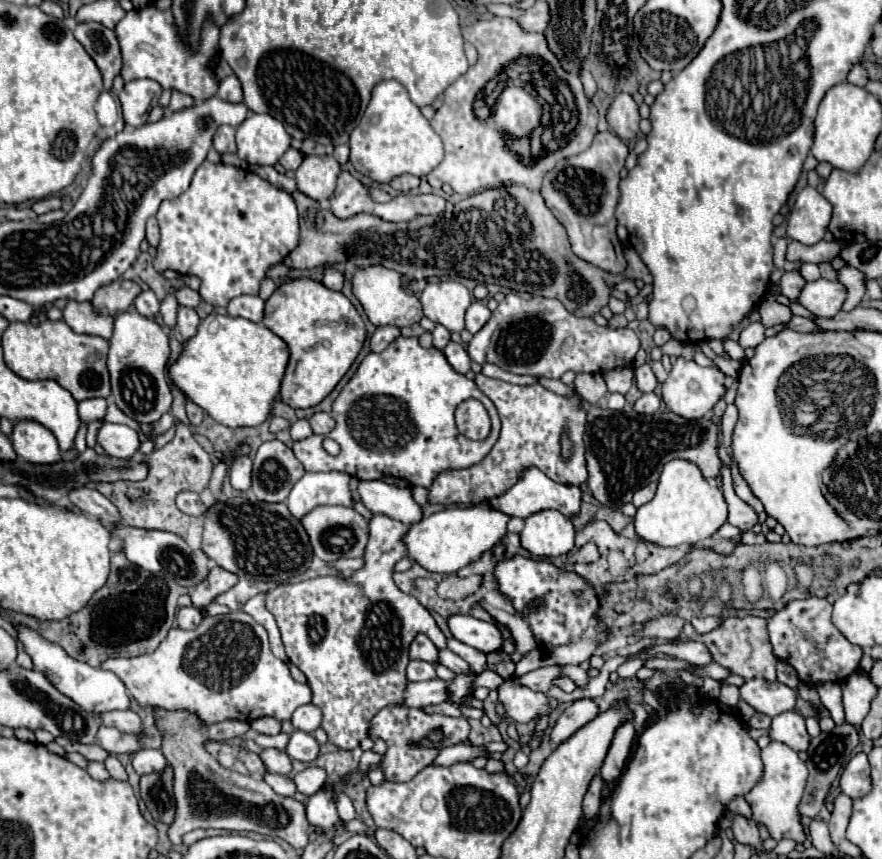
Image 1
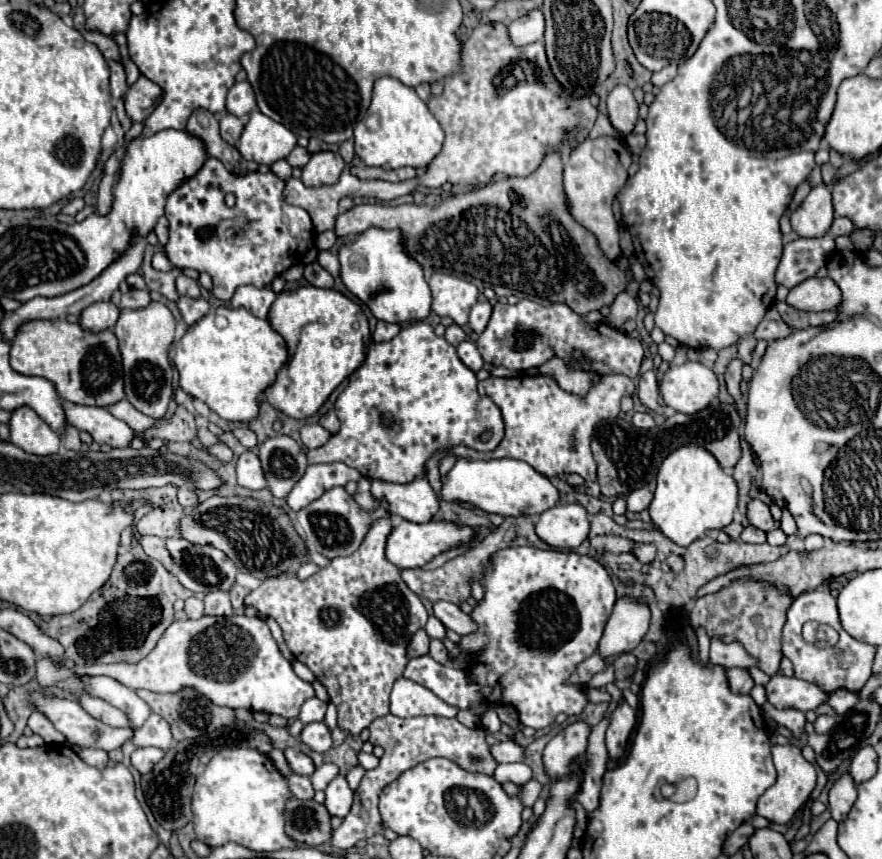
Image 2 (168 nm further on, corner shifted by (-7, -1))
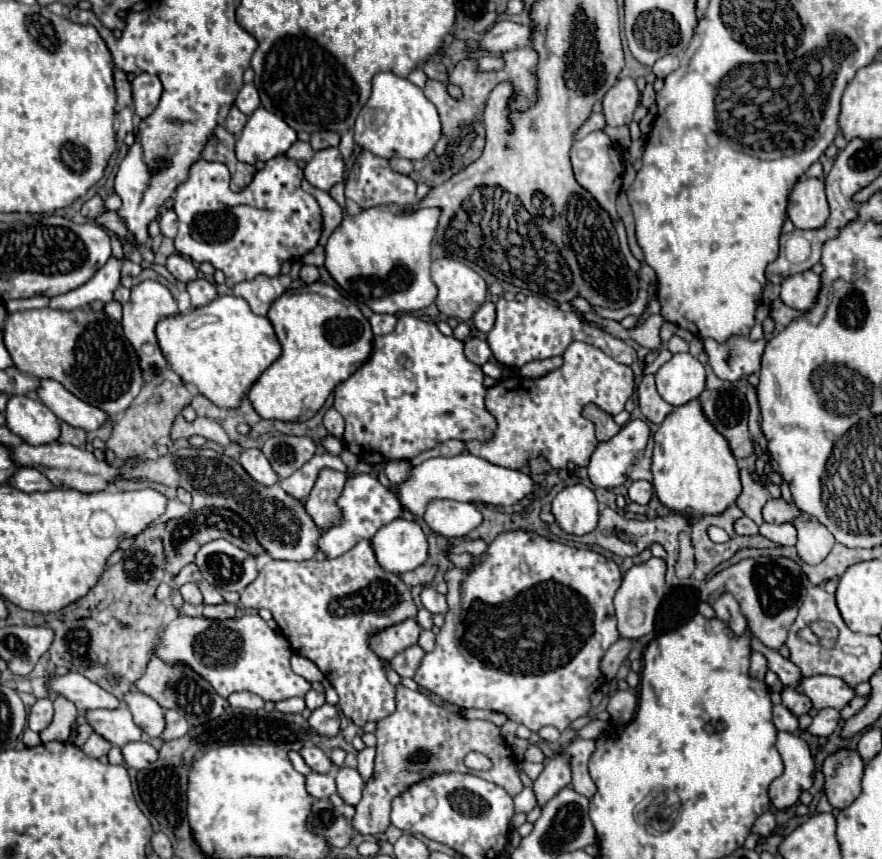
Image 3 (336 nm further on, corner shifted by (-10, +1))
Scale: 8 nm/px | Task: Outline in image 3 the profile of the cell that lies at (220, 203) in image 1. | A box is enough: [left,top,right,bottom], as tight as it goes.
[174,155,322,287]

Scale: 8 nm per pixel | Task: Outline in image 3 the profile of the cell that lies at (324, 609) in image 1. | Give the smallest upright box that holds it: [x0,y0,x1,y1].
[240,541,418,725]

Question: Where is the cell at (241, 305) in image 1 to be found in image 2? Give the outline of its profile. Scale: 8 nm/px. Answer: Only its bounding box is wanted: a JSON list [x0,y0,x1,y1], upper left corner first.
[231,285,275,319]

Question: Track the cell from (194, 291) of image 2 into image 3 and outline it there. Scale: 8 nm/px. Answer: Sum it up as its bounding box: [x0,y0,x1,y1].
[166,253,198,283]

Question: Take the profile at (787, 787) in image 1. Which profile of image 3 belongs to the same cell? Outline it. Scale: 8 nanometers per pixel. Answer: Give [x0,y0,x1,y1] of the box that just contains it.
[770,731,814,809]

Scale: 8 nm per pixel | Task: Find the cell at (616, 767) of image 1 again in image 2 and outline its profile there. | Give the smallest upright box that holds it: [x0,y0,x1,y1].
[607,703,637,761]

